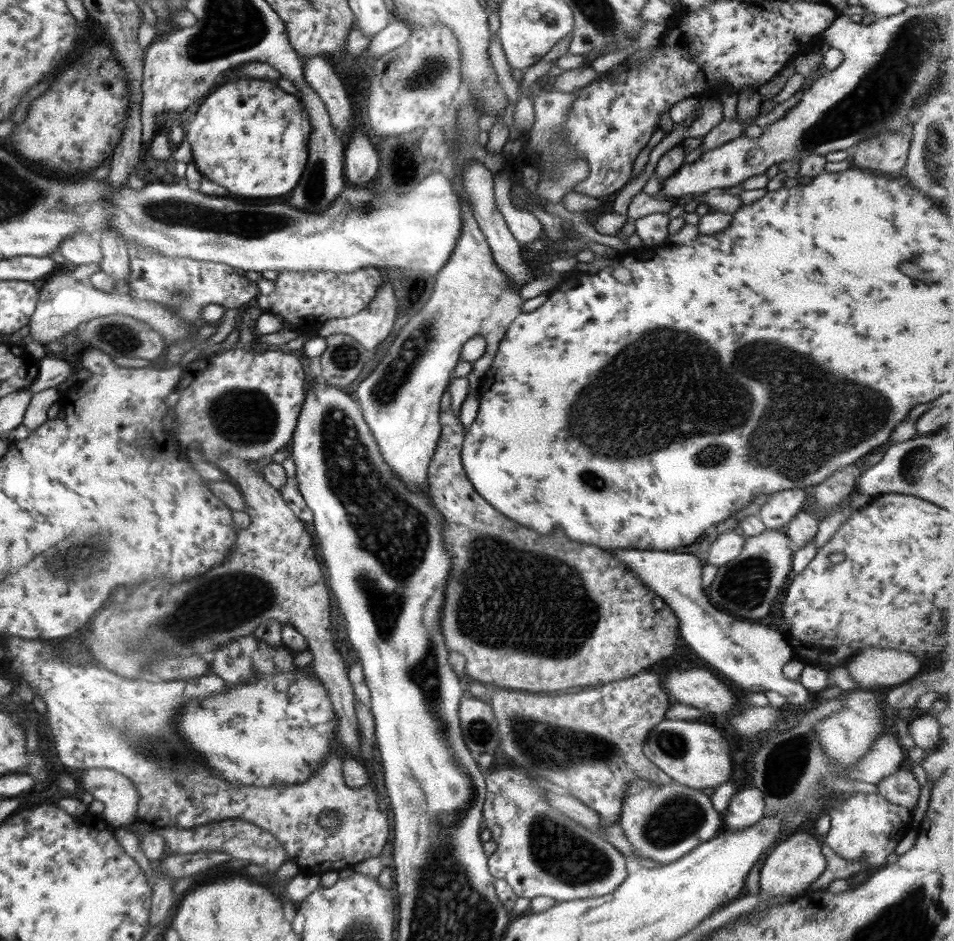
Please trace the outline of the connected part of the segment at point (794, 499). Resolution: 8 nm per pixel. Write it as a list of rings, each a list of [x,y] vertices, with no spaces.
[[[809,489],[781,490],[771,495],[760,508],[758,516],[767,529],[779,529],[786,526],[809,500]]]

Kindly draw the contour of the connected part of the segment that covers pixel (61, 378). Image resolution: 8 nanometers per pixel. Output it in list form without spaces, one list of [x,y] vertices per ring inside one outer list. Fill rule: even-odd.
[[[45,355],[38,361],[38,376],[31,383],[29,390],[34,394],[57,387],[69,378],[76,377],[76,372],[68,362],[57,356]]]

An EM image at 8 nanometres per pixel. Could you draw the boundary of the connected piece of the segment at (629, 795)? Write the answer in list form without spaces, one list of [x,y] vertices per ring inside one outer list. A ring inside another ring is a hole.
[[[646,779],[633,780],[626,789],[621,806],[620,826],[637,858],[650,858],[662,865],[673,863],[725,829],[722,815],[714,810],[709,796],[702,790],[674,781],[659,785]]]

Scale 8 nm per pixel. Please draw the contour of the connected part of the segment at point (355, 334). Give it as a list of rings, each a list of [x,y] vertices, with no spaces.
[[[386,272],[382,277],[376,296],[366,308],[351,317],[327,319],[318,330],[318,335],[326,339],[330,334],[347,334],[355,342],[364,344],[366,350],[374,350],[374,346],[386,340],[396,320],[396,298],[392,284],[386,280]]]

